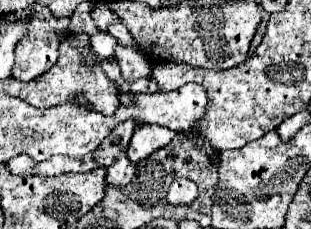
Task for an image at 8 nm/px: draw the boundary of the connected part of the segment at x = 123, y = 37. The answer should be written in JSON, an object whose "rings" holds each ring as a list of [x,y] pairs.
{"rings":[[[118,21],[118,23],[112,23],[112,25],[110,25],[110,35],[115,37],[124,47],[132,47],[134,50],[139,51],[136,42],[122,21]]]}

